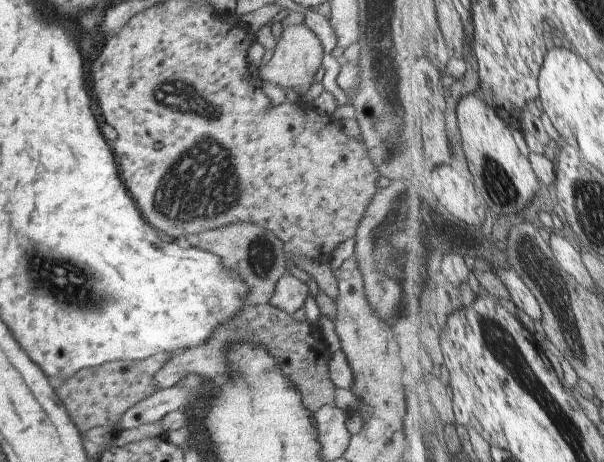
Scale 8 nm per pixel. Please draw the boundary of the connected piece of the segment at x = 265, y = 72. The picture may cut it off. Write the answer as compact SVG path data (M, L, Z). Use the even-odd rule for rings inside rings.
M302 22L300 25L290 26L282 31L271 61L259 67L258 75L260 75L260 80L276 83L285 91L288 89L296 91L298 99L304 103L304 95L315 83L314 75L322 67L323 56L324 50L318 37Z

